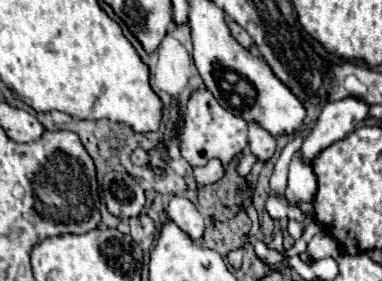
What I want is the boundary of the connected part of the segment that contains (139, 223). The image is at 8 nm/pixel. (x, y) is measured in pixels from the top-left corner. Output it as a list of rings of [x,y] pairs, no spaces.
[[[141,212],[139,216],[131,218],[129,226],[131,226],[133,242],[141,250],[149,250],[151,244],[153,244],[153,240],[155,240],[155,236],[157,236],[157,228],[155,228],[155,222],[147,216],[147,212]]]

